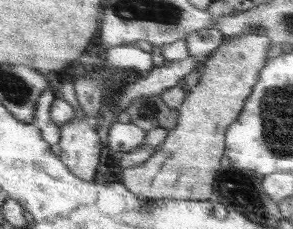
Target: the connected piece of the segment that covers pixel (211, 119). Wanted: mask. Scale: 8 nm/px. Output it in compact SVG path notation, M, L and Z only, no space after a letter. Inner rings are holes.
M245 33L235 39L224 39L214 49L201 69L199 81L189 88L184 102L178 109L176 126L169 130L165 141L160 144L150 158L141 163L122 170L122 184L132 193L138 195L146 204L160 199L180 199L185 201L205 201L213 198L213 182L219 161L225 151L224 137L227 128L238 118L245 100L251 95L253 86L258 80L260 71L268 60L267 52L272 41L263 33Z

